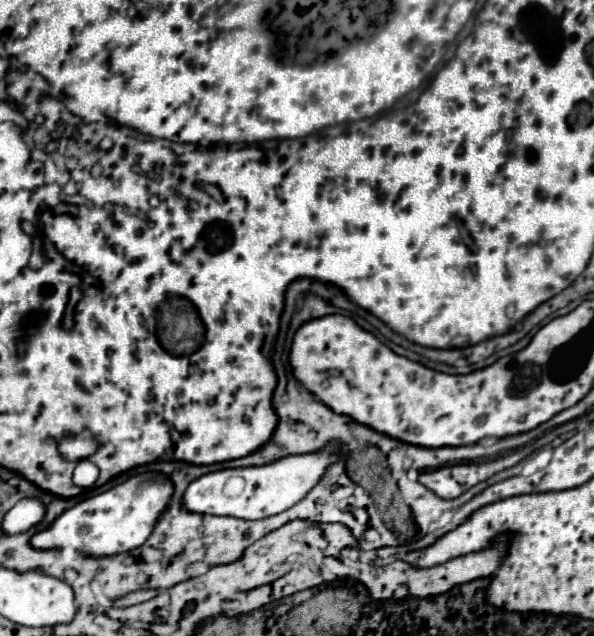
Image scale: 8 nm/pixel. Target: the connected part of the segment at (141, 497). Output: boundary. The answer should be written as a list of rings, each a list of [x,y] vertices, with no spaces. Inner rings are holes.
[[[146,472],[140,476],[132,476],[126,482],[96,496],[90,496],[60,514],[50,524],[50,528],[32,536],[32,546],[40,550],[72,548],[74,552],[84,556],[112,556],[134,550],[142,546],[152,534],[156,520],[168,506],[172,490],[172,480],[166,474]],[[142,482],[146,482],[146,486],[140,488]]]

